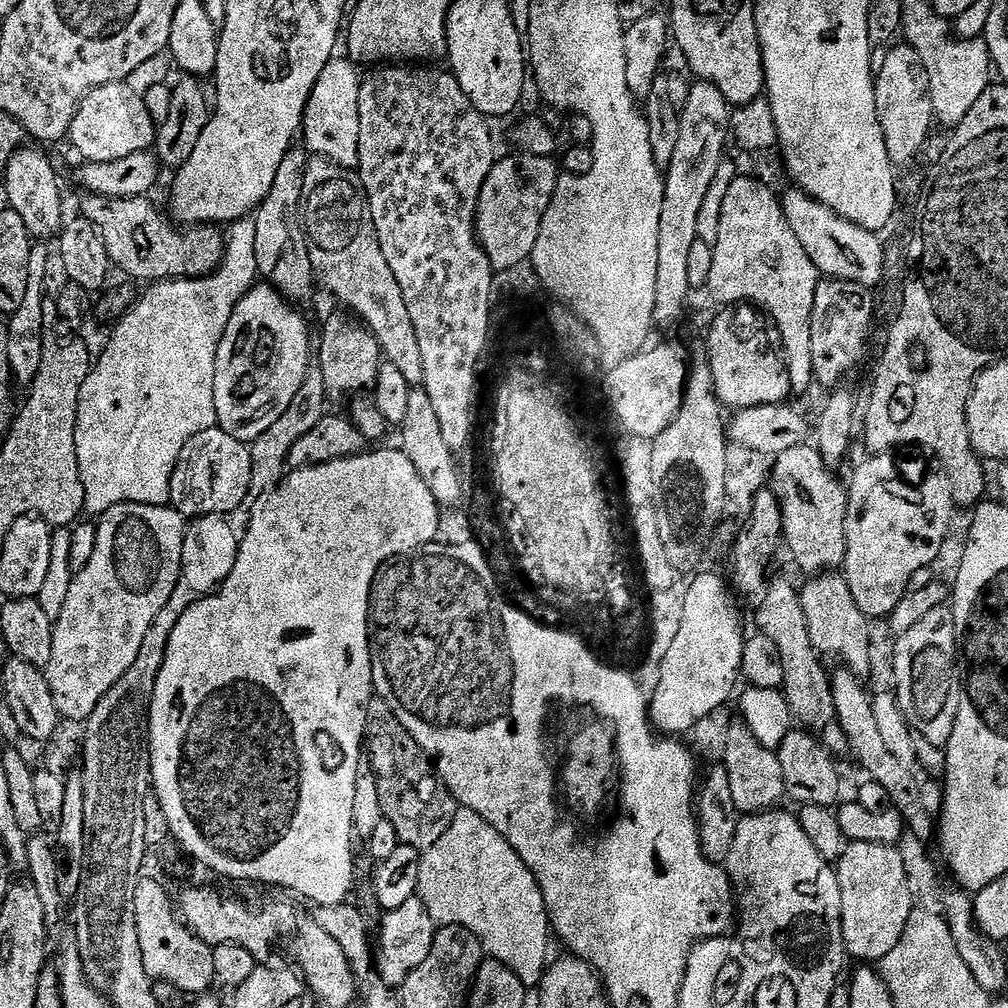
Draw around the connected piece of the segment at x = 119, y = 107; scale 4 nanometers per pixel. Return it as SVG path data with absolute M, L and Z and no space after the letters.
M121 82L95 88L81 102L68 131L68 140L78 155L85 156L85 161L112 162L138 151L149 151L155 145L157 131L157 121L150 118L143 96L136 94L128 83Z

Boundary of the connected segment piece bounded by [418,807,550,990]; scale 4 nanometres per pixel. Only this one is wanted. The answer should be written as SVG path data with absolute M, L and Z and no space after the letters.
M457 807L450 830L421 855L418 898L437 926L457 924L470 930L491 959L510 966L525 988L539 989L550 935L546 902L526 862L482 814Z

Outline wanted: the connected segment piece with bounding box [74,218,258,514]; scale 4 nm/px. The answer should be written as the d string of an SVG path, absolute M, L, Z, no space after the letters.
M255 219L233 220L226 232L224 261L212 275L197 280L153 283L149 287L152 289L145 296L143 293L113 327L117 328L113 330L104 353L93 363L92 373L82 386L74 430L78 470L86 478L89 513L103 514L115 504L167 505L172 475L186 442L202 430L217 427L214 406L216 351L238 302L257 283L255 237Z

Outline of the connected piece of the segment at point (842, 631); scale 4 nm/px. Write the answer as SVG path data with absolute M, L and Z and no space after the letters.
M839 571L822 572L813 575L799 589L800 605L806 614L806 626L810 630L810 642L821 657L829 656L837 660L855 676L864 678L872 668L872 636L868 633L869 617L858 610L858 602L854 602L854 594L850 594L850 586Z

